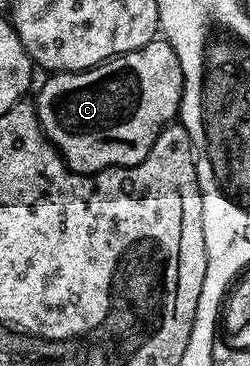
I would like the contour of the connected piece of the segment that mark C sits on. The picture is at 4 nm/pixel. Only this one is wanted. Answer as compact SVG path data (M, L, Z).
M165 39L149 41L131 53L103 61L77 73L55 72L42 85L36 96L38 122L58 154L73 173L93 175L101 169L138 165L152 151L160 131L179 116L182 101L183 77L180 59Z

